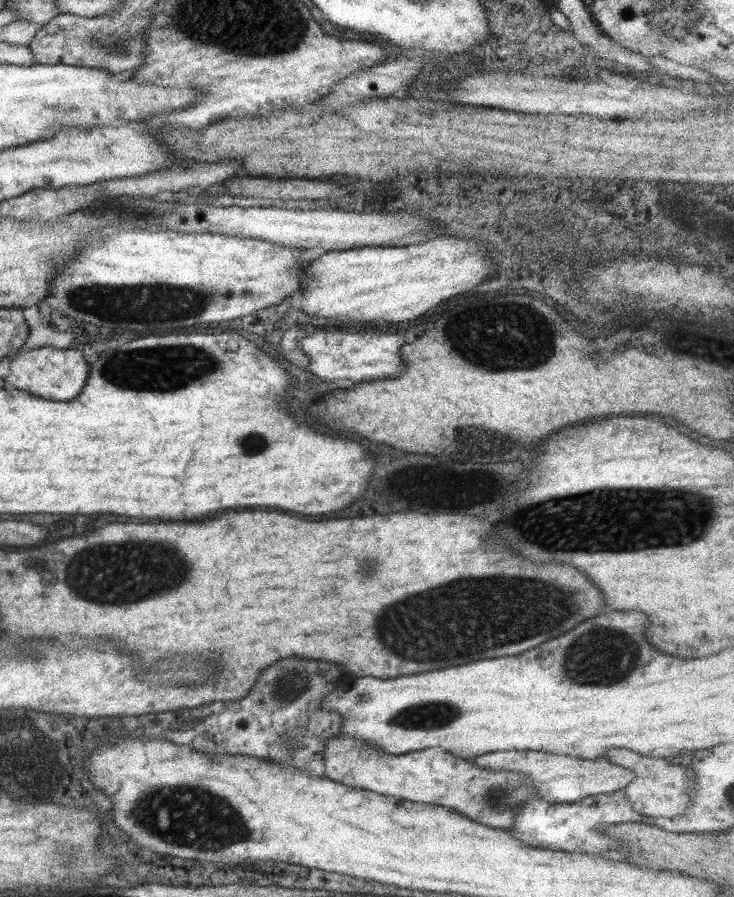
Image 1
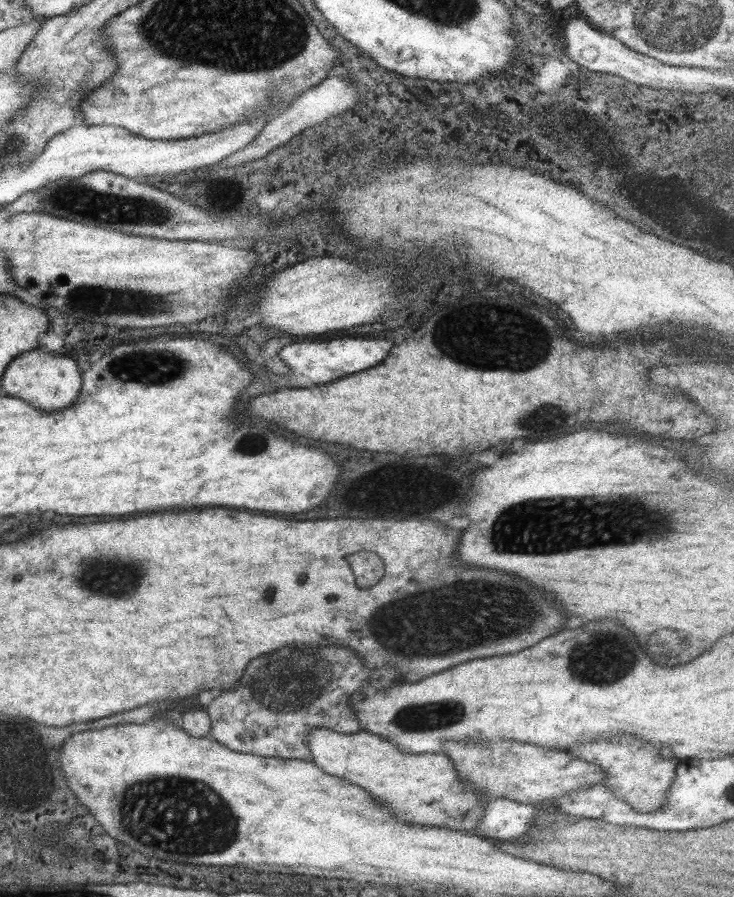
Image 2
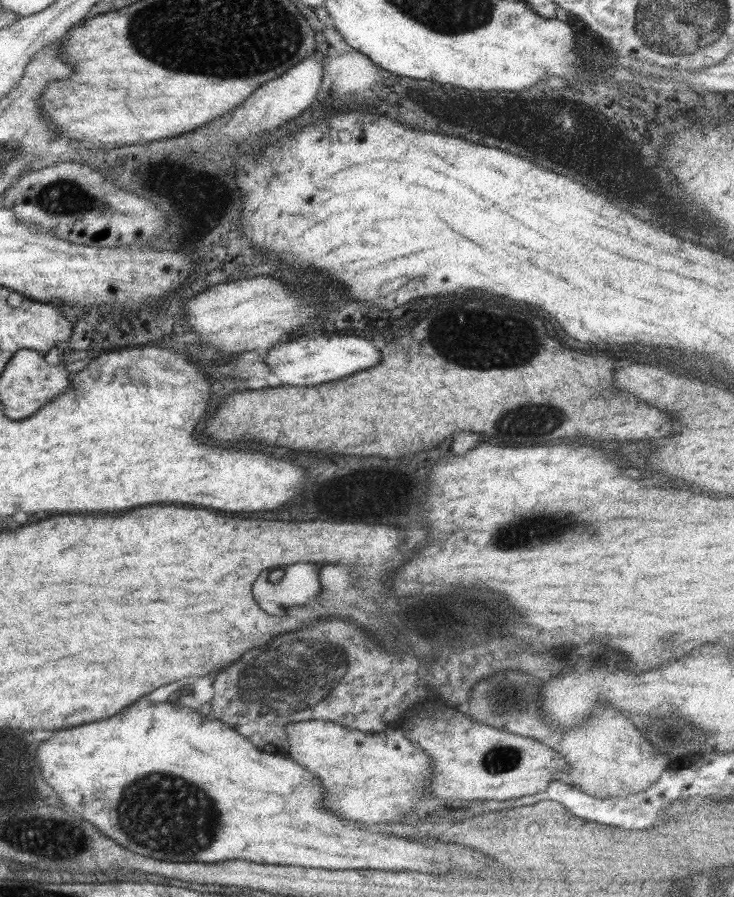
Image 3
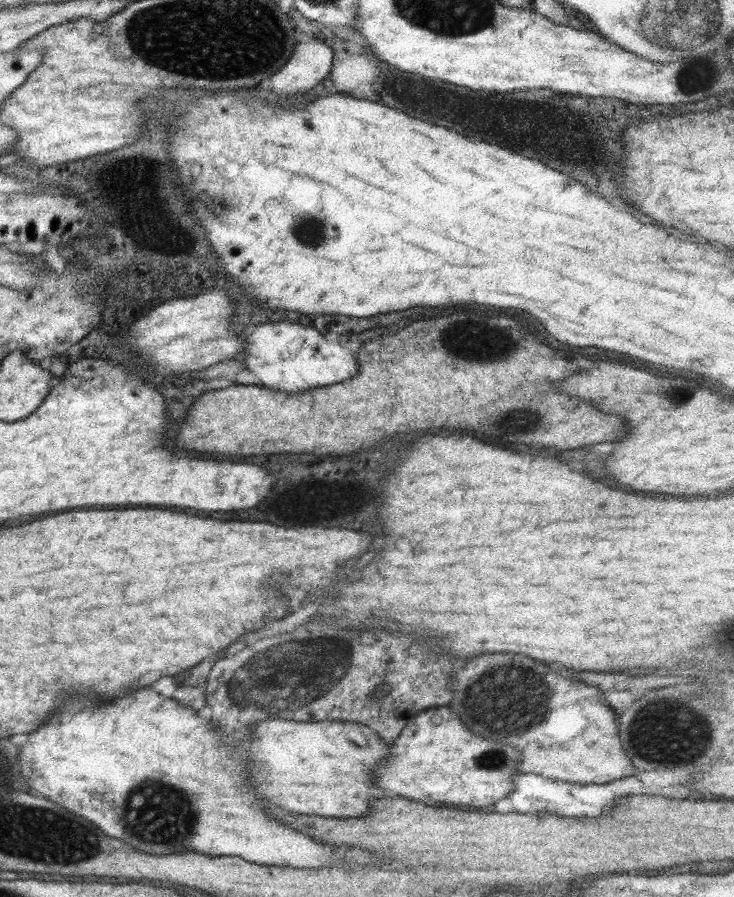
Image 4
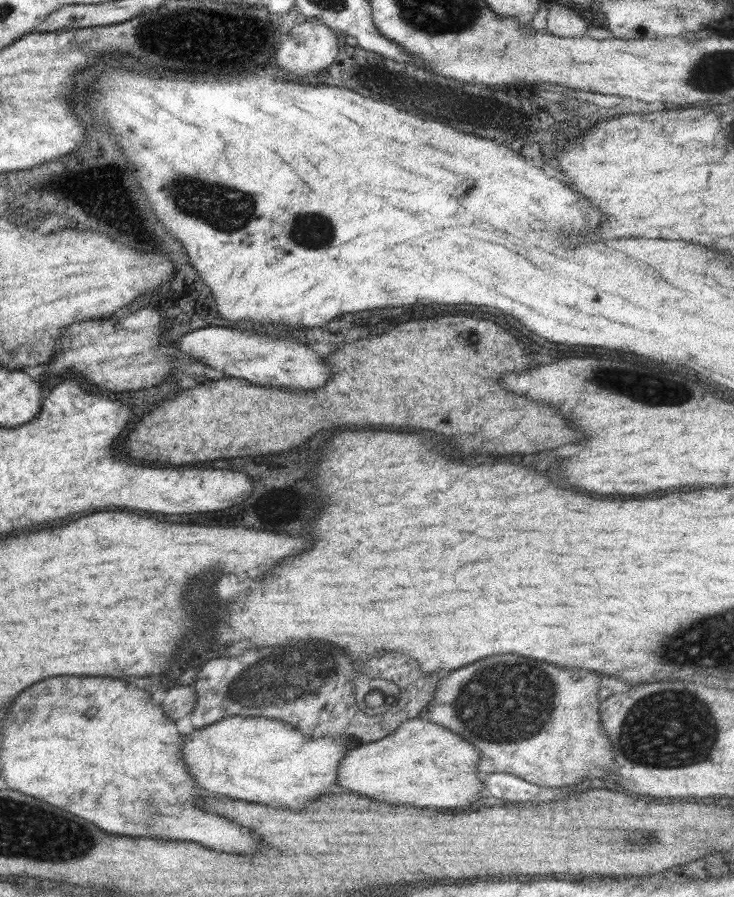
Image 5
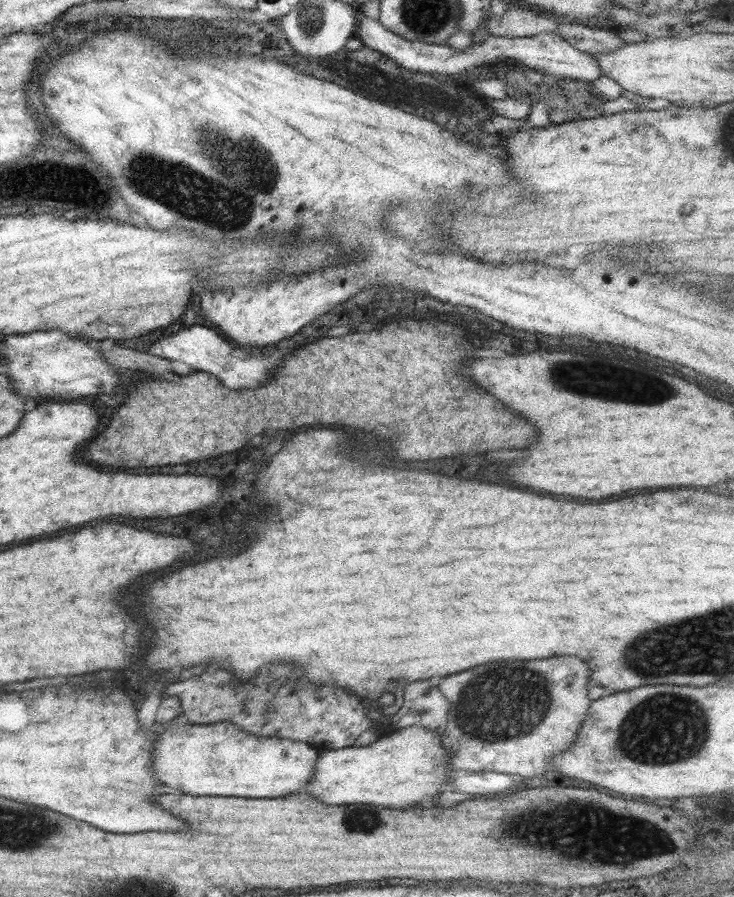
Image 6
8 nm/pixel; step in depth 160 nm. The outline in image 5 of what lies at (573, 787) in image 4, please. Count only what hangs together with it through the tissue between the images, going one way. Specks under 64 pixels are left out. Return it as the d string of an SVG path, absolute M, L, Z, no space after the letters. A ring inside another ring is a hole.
M491 773L483 780L484 791L493 798L504 800L507 805L525 805L536 802L535 797L543 788L507 773Z

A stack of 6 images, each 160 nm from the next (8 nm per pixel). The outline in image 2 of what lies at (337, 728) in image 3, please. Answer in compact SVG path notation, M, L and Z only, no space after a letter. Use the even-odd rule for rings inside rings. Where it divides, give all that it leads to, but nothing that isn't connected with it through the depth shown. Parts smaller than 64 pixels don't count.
M321 727L306 732L304 745L312 762L325 774L359 786L401 822L474 830L482 817L484 798L477 789L469 789L458 780L453 765L443 752L403 752L396 744L370 732L360 730L346 735Z

